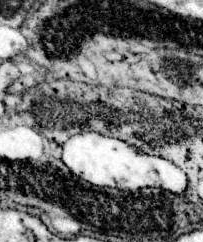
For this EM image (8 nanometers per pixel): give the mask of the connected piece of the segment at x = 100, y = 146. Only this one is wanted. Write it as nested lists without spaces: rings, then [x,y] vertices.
[[[89,130],[89,132],[71,136],[63,144],[63,162],[75,176],[79,176],[81,180],[93,186],[109,186],[109,188],[131,190],[131,192],[137,188],[153,186],[153,188],[163,188],[173,194],[183,194],[187,188],[187,176],[173,162],[161,156],[145,154],[139,148],[127,144],[125,140],[111,138],[101,132]]]

